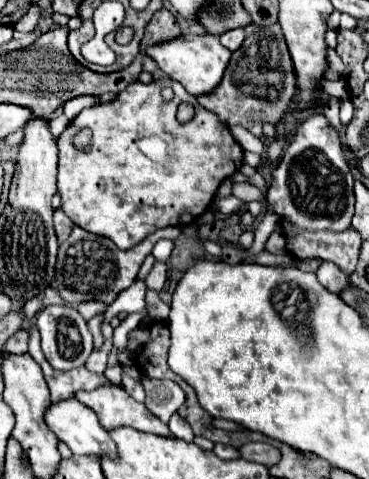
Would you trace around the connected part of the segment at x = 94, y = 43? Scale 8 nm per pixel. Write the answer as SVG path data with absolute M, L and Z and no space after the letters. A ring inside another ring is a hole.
M92 37L90 41L86 41L82 45L82 55L96 65L112 65L116 59L114 51L100 37Z

